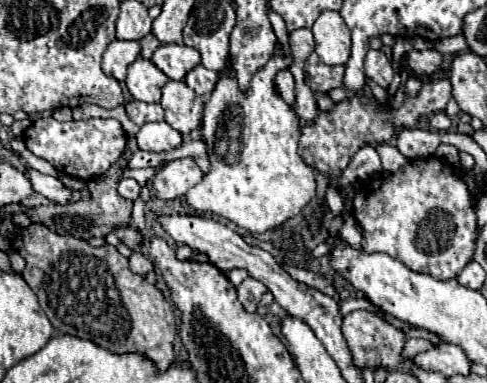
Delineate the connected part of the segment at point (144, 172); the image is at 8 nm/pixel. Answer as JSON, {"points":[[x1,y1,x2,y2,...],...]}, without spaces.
{"points":[[151,167,136,170,126,169,120,177,119,181,121,181,123,178,135,178,139,184,147,183,154,178,154,175,157,173,157,171,158,168]]}

